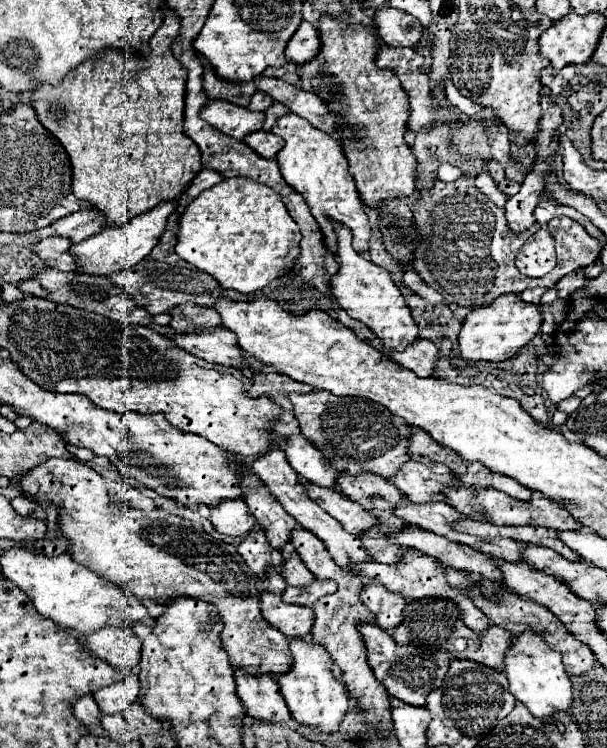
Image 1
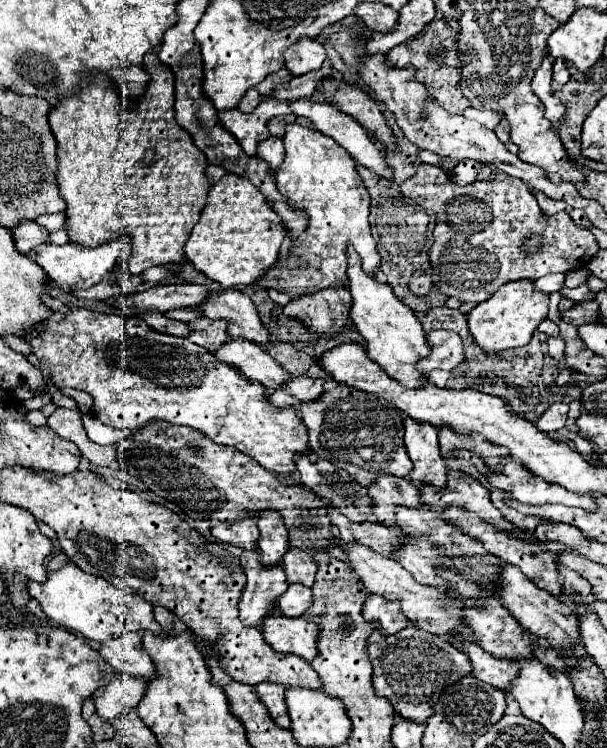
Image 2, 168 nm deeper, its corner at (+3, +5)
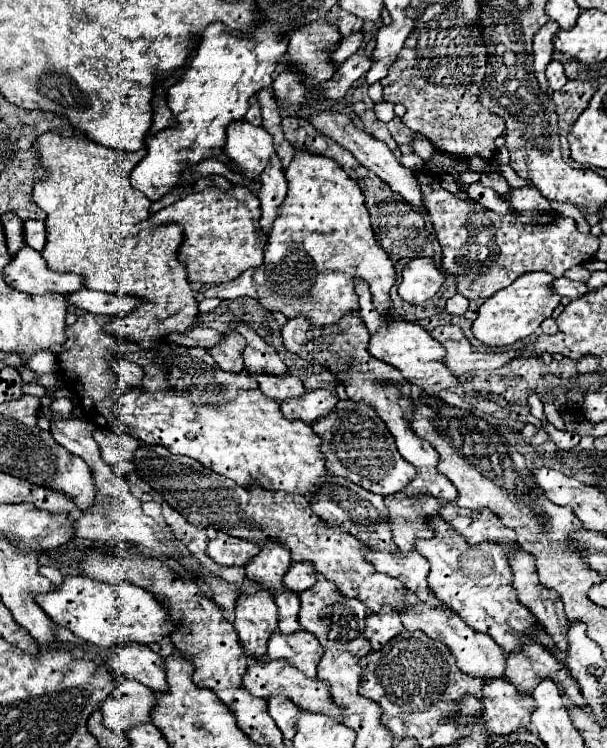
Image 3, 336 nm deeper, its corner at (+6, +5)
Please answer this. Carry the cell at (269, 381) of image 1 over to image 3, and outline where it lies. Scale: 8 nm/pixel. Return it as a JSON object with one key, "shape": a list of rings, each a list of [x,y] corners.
{"shape":[[[312,389],[306,391],[302,397],[286,399],[280,407],[284,417],[300,419],[300,421],[316,421],[316,417],[324,417],[324,413],[332,411],[338,403],[338,397],[332,395],[328,389]]]}

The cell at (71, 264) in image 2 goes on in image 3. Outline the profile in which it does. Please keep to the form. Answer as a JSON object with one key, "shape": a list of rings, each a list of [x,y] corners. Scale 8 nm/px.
{"shape":[[[32,247],[20,249],[16,257],[6,265],[6,281],[18,291],[24,293],[62,293],[70,295],[84,289],[84,277],[76,273],[58,273],[46,265],[46,259],[40,251]]]}

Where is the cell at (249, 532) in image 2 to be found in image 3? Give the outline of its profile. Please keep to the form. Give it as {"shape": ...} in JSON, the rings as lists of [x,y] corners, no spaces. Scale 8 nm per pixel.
{"shape":[[[218,533],[216,539],[208,541],[208,555],[222,565],[244,565],[260,551],[258,543],[244,541],[238,537],[230,537],[226,533]]]}

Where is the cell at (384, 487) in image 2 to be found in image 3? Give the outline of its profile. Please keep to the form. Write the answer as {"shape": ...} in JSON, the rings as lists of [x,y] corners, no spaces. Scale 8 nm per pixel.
{"shape":[[[404,491],[394,493],[384,499],[388,511],[390,511],[390,531],[394,537],[394,543],[400,551],[408,551],[414,547],[414,541],[420,537],[432,537],[432,531],[428,529],[428,517],[438,515],[440,501],[432,495],[416,495],[410,497]]]}

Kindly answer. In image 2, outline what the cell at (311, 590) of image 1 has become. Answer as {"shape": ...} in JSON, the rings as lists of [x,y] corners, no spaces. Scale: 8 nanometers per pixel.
{"shape":[[[289,585],[289,589],[279,599],[279,611],[287,617],[301,617],[313,603],[313,595],[309,587]]]}

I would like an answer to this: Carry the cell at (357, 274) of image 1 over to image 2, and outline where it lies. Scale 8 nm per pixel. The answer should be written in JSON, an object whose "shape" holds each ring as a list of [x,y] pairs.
{"shape":[[[349,249],[347,275],[349,275],[349,291],[353,295],[351,321],[367,341],[369,357],[405,387],[427,385],[429,379],[421,371],[417,371],[417,363],[419,359],[431,353],[431,347],[427,345],[427,335],[415,313],[393,295],[393,289],[387,283],[379,283],[377,279],[363,273],[359,255],[353,249]]]}

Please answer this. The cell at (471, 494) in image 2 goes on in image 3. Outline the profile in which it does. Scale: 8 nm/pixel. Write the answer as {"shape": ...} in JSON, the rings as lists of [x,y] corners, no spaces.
{"shape":[[[448,501],[448,503],[442,503],[440,517],[448,521],[460,535],[464,535],[464,539],[472,545],[482,541],[516,545],[516,533],[504,527],[490,509],[470,511],[470,509],[458,507],[456,501]]]}

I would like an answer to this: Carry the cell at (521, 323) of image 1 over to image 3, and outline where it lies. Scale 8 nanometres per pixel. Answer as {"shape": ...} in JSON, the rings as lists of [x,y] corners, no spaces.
{"shape":[[[526,273],[520,275],[512,285],[504,287],[502,291],[496,291],[478,309],[478,317],[472,323],[474,337],[486,347],[508,347],[536,333],[540,323],[550,317],[556,305],[560,303],[560,295],[552,293],[550,289],[552,281],[554,277],[548,273]]]}

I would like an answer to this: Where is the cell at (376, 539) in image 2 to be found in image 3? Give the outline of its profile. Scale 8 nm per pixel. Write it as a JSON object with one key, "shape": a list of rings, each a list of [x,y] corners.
{"shape":[[[366,549],[364,553],[366,561],[374,565],[380,573],[386,573],[394,579],[400,579],[406,589],[414,591],[422,601],[426,601],[432,607],[438,607],[440,601],[430,593],[426,575],[428,575],[428,561],[414,549],[408,553],[382,553],[376,549]]]}

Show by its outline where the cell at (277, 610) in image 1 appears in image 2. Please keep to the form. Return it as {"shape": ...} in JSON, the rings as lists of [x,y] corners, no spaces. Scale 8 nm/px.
{"shape":[[[275,609],[273,617],[267,617],[263,621],[261,633],[265,641],[279,653],[293,653],[303,657],[305,661],[313,661],[319,655],[317,651],[319,629],[315,623],[305,621],[303,617],[289,619]]]}

